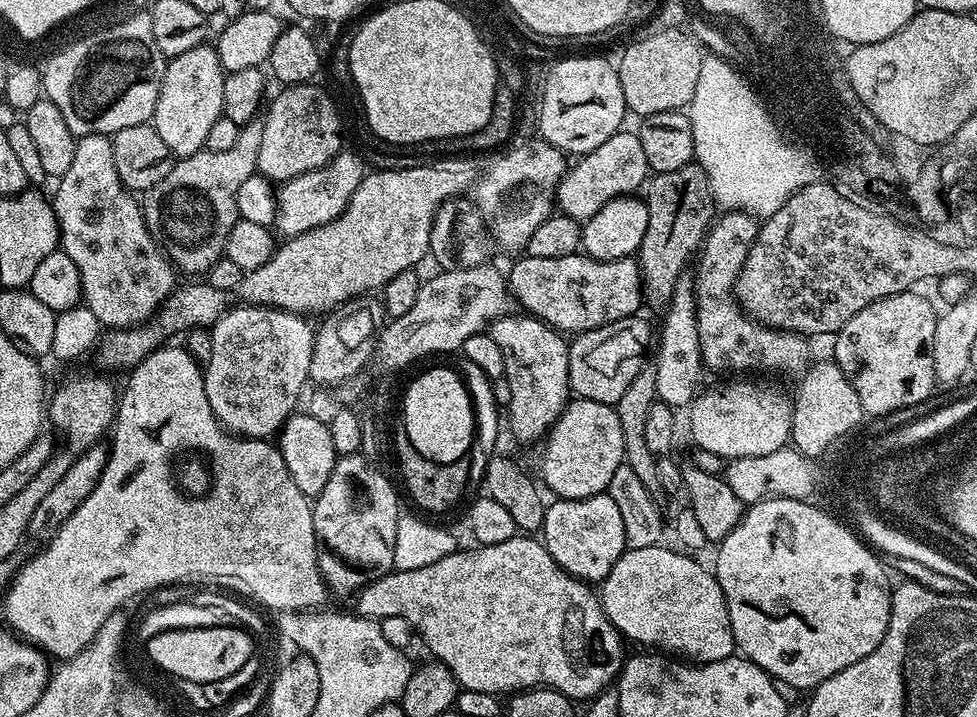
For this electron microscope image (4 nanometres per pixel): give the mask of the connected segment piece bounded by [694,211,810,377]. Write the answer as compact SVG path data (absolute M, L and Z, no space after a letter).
M729 211L720 215L715 217L704 238L698 252L700 265L694 273L698 337L701 339L705 369L732 372L728 374L785 372L795 377L809 367L809 341L797 332L781 332L778 328L759 324L740 309L740 303L736 300L736 280L740 277L746 254L750 254L750 246L756 237L757 217Z

